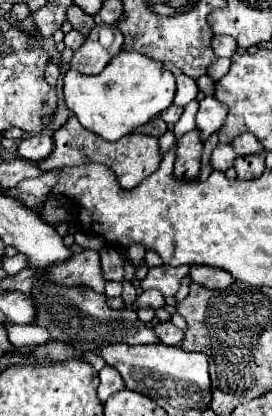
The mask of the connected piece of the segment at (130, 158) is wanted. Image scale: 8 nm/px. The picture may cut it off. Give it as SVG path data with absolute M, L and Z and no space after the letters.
M70 116L68 122L54 132L54 150L48 158L38 162L38 168L42 172L54 170L54 168L64 168L64 166L80 166L80 164L90 164L90 162L100 162L108 168L114 170L118 184L124 190L132 190L134 186L138 186L144 178L148 178L152 172L158 170L160 166L160 148L158 148L158 140L146 134L126 134L124 138L116 140L116 142L106 142L102 140L98 134L86 130L76 116Z

